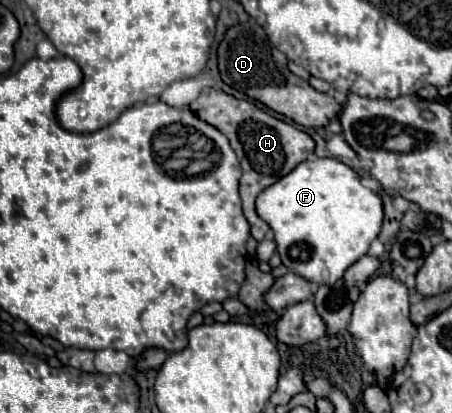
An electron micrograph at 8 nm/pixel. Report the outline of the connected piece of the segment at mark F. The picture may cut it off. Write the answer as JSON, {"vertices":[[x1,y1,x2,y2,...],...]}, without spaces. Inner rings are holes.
{"vertices":[[313,158,301,162,297,168,293,168,287,176,277,180,275,184,267,186,259,196,257,196,257,214,271,226,275,232,275,244,277,244,277,254,281,256,281,262,299,274,301,278,315,282,315,284,325,284,333,286,349,268,355,264,361,256,367,254,369,244,377,238,381,230,381,220,383,220,383,204,377,194,373,194,369,188,365,188,359,182,359,176,345,166,343,162,335,158],[295,244,299,250,297,258,289,256,289,248]]}

